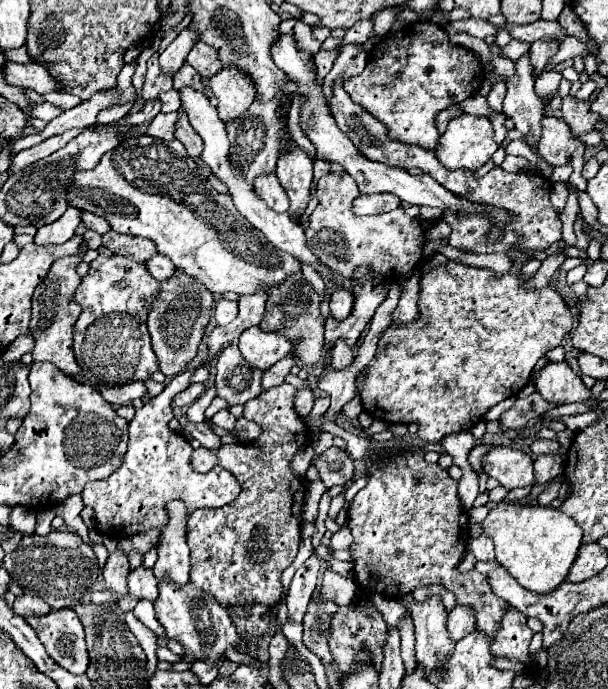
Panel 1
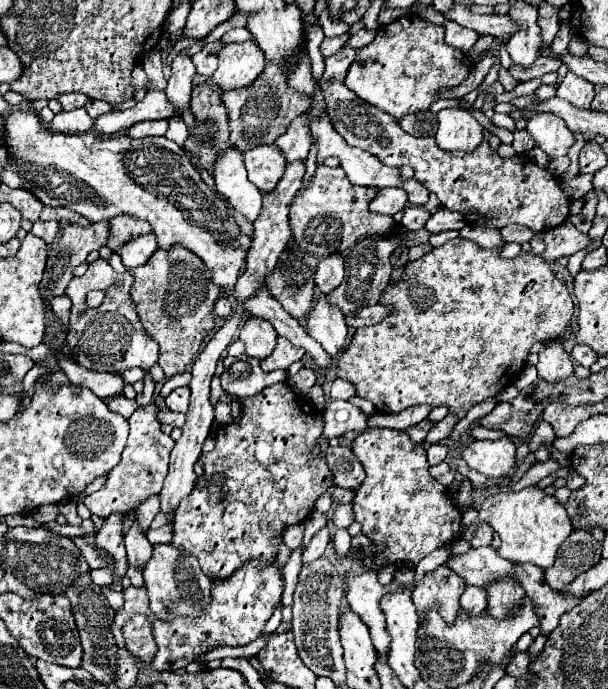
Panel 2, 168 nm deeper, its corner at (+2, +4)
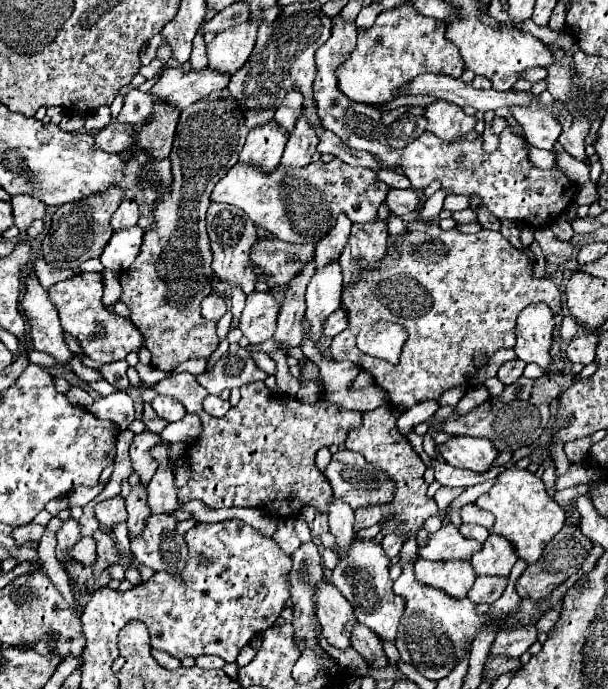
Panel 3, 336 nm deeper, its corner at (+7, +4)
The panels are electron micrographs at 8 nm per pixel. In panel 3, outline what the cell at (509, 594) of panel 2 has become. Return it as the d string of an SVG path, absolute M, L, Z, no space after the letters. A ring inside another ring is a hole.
M495 532L483 542L481 550L473 554L471 564L477 576L509 576L513 564L517 562L517 554L509 540L497 536Z

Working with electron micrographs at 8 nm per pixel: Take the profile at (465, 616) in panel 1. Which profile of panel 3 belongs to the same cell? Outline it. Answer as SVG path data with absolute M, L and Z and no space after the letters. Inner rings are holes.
M499 576L477 578L475 584L473 584L473 588L469 590L467 598L469 598L471 602L475 602L475 604L479 604L479 602L493 604L493 602L497 602L497 600L501 598L501 594L503 594L507 582L509 582L509 576L505 576L505 578L499 578Z

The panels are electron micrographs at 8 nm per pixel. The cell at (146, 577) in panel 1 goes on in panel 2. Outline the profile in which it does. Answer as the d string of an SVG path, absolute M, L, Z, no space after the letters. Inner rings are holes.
M132 524L132 528L124 534L124 544L128 552L128 566L144 570L150 560L150 552L152 552L152 544L146 540L144 530Z

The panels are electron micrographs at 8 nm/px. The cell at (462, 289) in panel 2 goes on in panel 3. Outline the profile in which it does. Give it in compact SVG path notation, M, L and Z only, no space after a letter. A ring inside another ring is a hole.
M409 220L403 238L387 238L387 252L377 268L365 270L359 280L351 284L343 284L341 308L347 312L349 326L333 338L329 348L331 356L333 360L355 362L359 368L371 372L375 382L387 392L387 398L393 406L403 404L411 408L423 400L439 400L445 390L455 388L475 376L475 352L483 350L493 356L493 352L499 348L513 348L513 324L521 308L529 306L531 302L545 302L553 312L561 310L561 292L555 282L549 278L533 278L531 274L533 266L529 264L529 256L515 250L501 232L479 230L477 234L463 234L457 228L441 230L437 220ZM377 320L397 322L407 328L409 338L403 346L401 362L389 364L387 360L363 354L355 346L359 326Z

